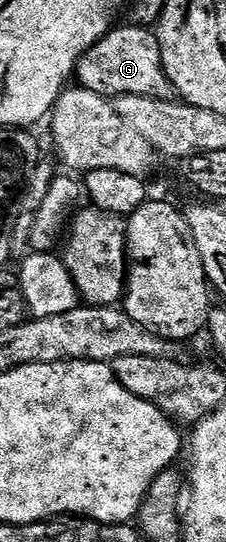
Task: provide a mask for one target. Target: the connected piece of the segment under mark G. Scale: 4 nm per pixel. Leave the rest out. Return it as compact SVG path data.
M129 25L112 28L96 45L84 52L76 71L77 85L83 86L85 90L103 94L111 100L121 94L152 96L160 100L173 99L176 91L162 63L157 33L145 26Z

